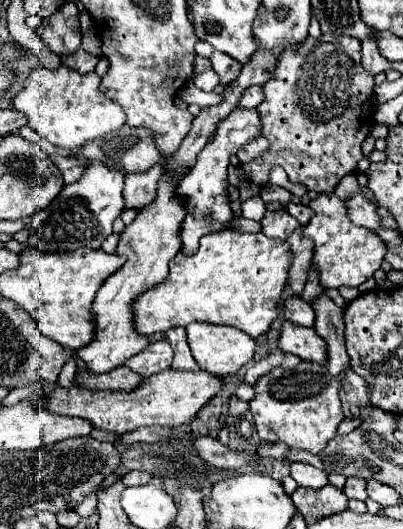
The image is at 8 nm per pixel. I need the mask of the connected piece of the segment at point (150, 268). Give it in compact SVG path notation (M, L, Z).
M162 176L158 182L158 194L156 200L140 210L136 220L122 232L116 252L124 254L128 260L126 264L114 272L98 290L94 300L94 312L96 312L96 336L94 344L88 344L80 348L76 354L82 358L92 372L110 372L112 368L118 368L126 364L128 358L142 352L148 346L148 336L142 336L134 328L134 312L132 302L146 290L154 288L168 276L168 262L180 252L182 242L180 238L180 224L186 216L184 202L176 196L176 186L180 178L174 180L174 176Z

